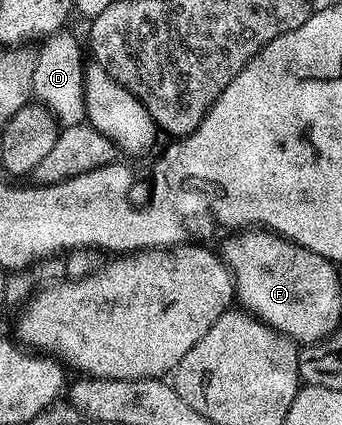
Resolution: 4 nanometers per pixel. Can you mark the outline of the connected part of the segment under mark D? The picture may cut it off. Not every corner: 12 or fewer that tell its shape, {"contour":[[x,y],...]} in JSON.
{"contour":[[61,29],[36,51],[32,94],[61,128],[85,122],[86,51]]}

